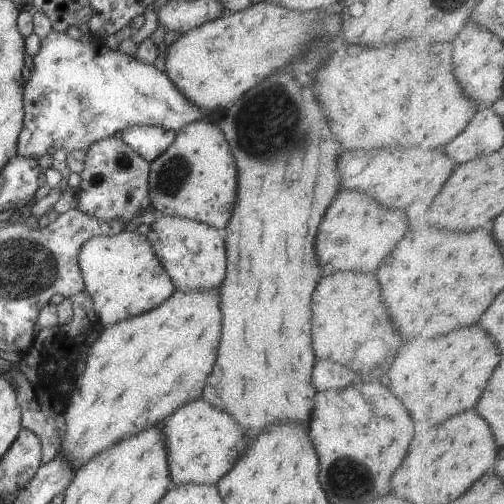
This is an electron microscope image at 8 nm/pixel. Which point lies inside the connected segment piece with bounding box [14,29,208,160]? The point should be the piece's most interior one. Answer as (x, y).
(80, 91)

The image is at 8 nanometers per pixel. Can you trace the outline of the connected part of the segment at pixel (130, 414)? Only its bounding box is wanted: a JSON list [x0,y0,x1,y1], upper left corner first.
[55,290,221,470]

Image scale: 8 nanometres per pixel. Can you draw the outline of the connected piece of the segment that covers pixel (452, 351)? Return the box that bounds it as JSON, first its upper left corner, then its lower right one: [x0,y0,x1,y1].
[379,324,501,426]

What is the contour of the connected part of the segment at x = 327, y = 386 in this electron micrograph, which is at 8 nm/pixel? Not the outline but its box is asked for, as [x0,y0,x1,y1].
[311,360,363,391]

